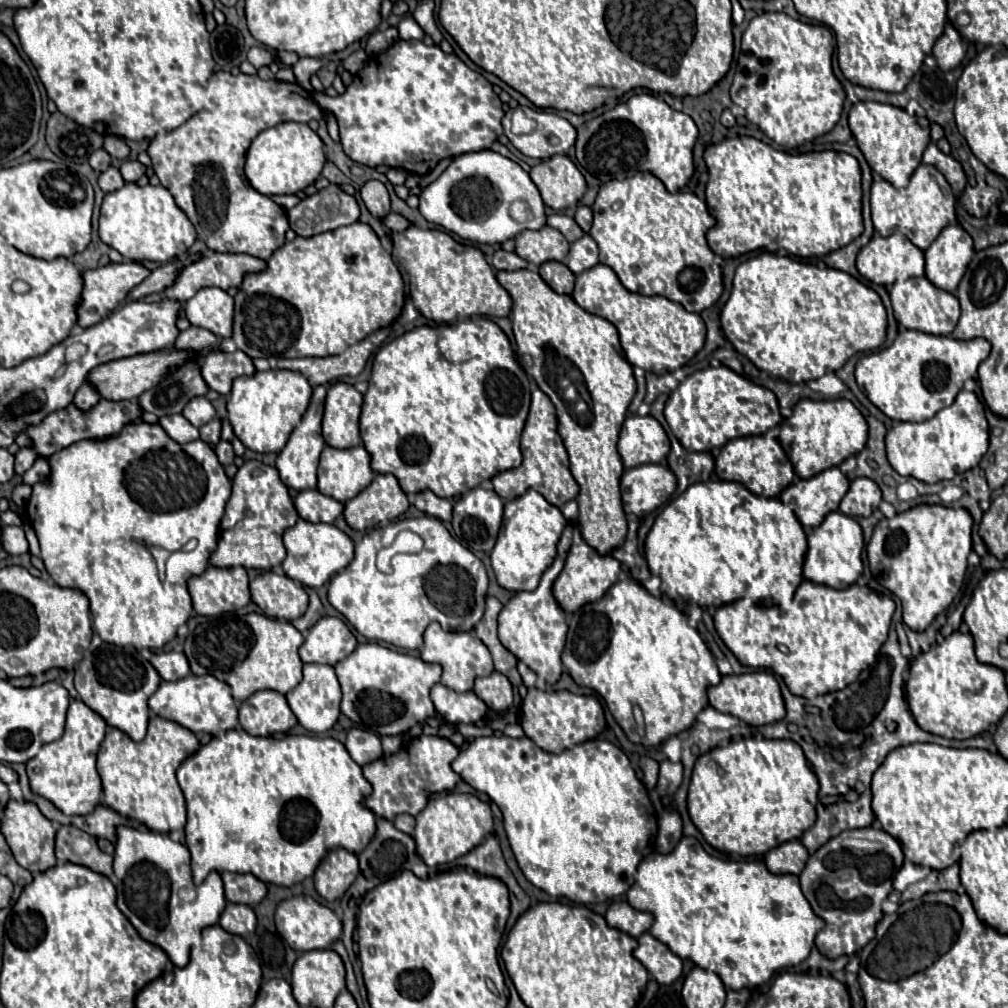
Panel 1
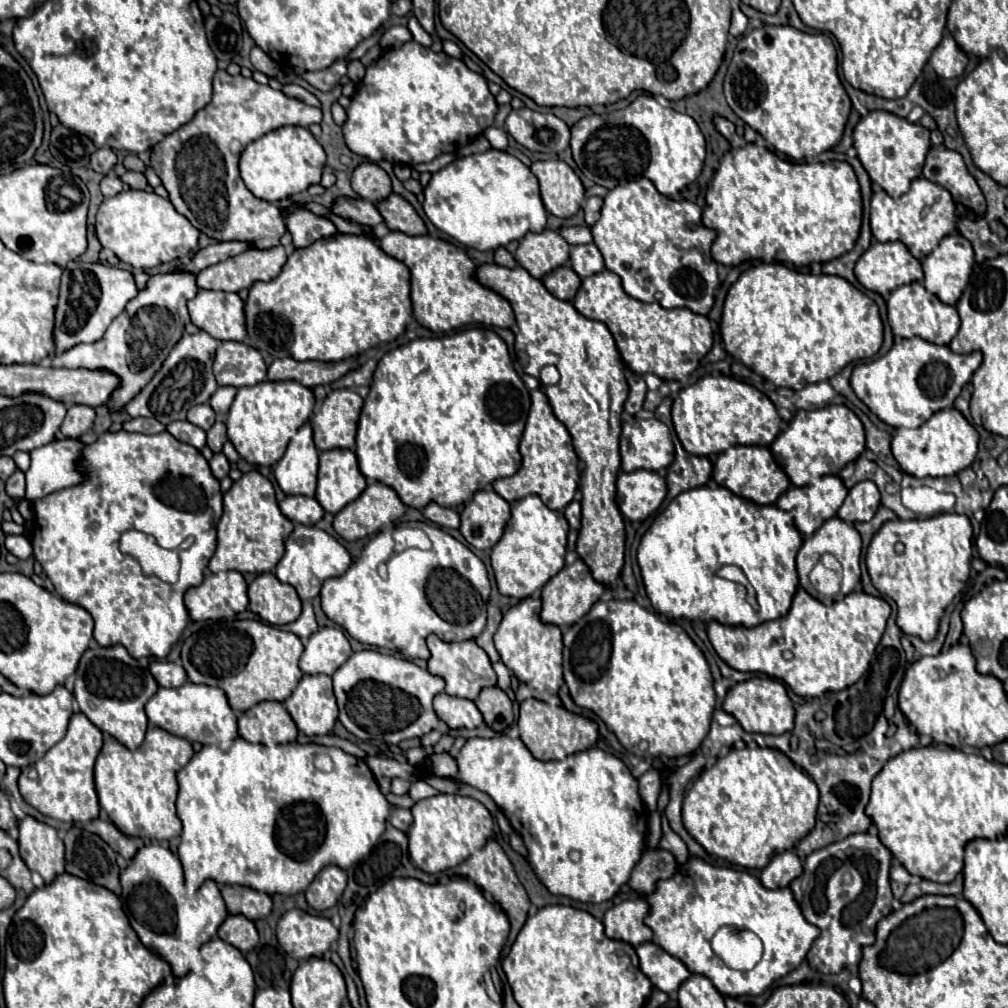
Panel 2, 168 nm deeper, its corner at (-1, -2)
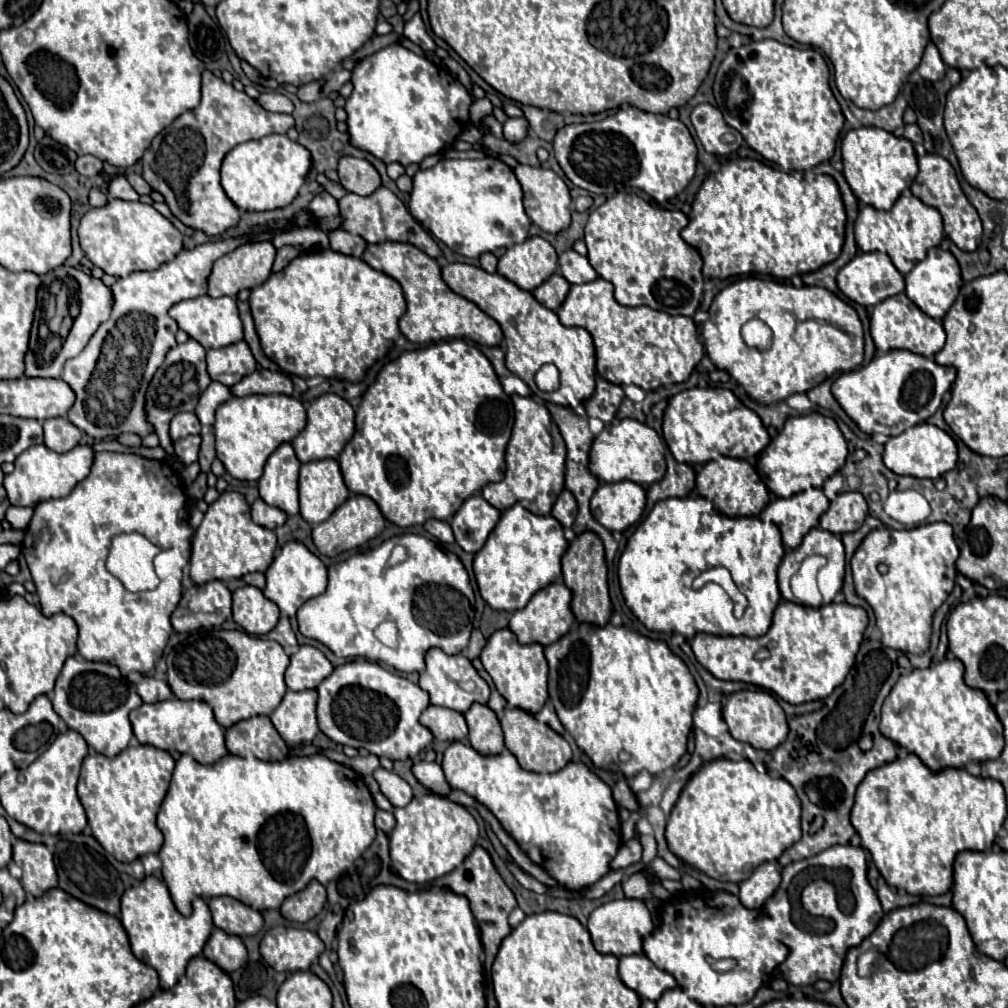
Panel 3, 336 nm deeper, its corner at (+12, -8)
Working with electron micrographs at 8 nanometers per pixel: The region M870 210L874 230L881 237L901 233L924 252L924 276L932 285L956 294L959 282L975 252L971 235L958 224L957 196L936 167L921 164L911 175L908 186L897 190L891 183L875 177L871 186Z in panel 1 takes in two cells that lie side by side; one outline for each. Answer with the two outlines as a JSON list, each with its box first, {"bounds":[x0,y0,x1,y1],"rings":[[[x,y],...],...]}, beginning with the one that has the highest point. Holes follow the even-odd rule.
[{"bounds":[869,165,958,252],"rings":[[[919,165],[911,175],[908,186],[900,190],[895,189],[885,179],[875,177],[869,201],[872,223],[877,234],[890,237],[893,233],[901,233],[923,252],[931,246],[945,227],[958,224],[957,196],[945,176],[930,165]]]},{"bounds":[924,224,975,294],"rings":[[[960,224],[949,225],[924,252],[924,276],[932,285],[956,294],[975,252],[971,235]]]}]

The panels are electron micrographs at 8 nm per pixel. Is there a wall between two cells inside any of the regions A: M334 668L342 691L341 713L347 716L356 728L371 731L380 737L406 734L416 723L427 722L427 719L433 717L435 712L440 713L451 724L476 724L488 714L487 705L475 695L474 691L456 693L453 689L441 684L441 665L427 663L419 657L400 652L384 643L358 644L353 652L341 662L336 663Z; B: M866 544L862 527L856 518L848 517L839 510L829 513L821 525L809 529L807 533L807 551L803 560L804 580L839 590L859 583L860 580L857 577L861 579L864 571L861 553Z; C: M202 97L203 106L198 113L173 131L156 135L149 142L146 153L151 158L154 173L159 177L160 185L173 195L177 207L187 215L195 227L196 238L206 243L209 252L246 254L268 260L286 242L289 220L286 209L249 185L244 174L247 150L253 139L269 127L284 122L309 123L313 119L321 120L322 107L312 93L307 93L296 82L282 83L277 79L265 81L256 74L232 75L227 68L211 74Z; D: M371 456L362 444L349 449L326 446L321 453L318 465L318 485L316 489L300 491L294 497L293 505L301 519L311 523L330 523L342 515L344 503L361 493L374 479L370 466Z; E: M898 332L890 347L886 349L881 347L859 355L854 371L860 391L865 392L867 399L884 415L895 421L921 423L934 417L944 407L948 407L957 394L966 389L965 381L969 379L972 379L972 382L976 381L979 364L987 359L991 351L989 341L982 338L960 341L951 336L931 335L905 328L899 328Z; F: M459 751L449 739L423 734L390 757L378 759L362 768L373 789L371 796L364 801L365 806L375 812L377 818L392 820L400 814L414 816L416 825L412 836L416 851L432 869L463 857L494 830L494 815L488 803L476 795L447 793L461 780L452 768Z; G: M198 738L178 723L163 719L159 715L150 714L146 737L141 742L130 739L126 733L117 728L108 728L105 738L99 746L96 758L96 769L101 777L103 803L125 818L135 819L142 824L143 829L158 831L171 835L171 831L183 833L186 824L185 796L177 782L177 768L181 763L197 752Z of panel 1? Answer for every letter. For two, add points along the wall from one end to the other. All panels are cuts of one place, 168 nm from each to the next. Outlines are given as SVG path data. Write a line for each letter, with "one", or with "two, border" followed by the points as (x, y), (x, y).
A: two, border (439, 682), (429, 692), (430, 701), (436, 711)
B: one
C: one
D: two, border (316, 489), (328, 496), (332, 496), (343, 504)
E: one
F: two, border (446, 793), (434, 794), (414, 816)
G: one

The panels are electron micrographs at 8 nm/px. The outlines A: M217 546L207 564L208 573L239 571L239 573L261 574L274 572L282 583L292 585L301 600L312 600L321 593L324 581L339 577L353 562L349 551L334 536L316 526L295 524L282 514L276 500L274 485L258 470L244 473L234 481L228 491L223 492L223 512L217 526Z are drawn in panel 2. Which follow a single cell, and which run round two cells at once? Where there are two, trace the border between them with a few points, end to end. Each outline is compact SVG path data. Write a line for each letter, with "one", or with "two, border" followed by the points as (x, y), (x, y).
A: two, border (295, 524), (291, 533), (284, 540), (283, 555), (275, 565), (274, 571)

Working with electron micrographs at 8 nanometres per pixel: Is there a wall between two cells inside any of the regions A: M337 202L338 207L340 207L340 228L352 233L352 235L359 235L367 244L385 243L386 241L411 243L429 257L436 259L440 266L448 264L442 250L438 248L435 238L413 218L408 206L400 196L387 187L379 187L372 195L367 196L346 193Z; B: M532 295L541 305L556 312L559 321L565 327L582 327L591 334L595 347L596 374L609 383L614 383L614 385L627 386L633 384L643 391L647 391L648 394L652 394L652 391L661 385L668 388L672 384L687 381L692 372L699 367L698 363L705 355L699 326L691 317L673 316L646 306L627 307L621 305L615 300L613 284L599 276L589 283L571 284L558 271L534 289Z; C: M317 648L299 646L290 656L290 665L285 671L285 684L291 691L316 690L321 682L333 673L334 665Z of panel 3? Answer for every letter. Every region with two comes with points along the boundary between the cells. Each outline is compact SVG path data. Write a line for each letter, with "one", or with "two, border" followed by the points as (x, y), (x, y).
A: one
B: two, border (571, 284), (562, 303), (555, 311)
C: one

